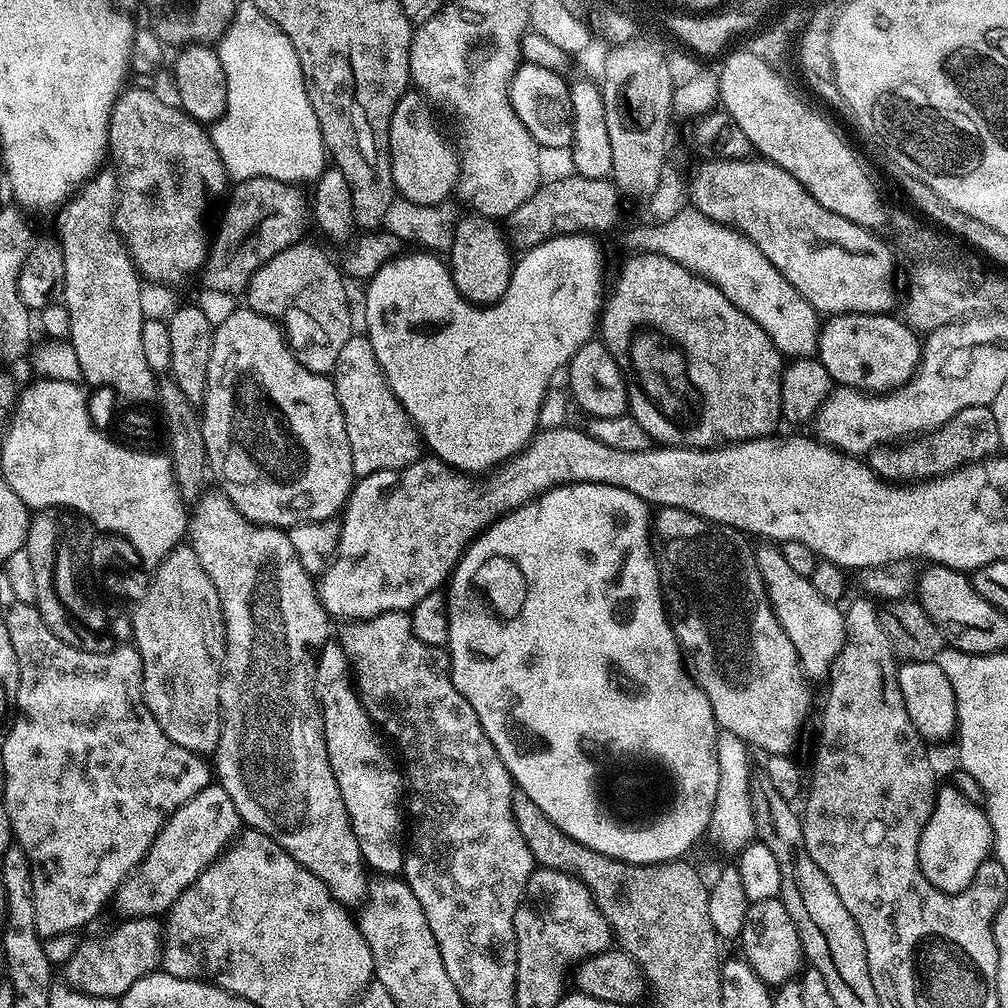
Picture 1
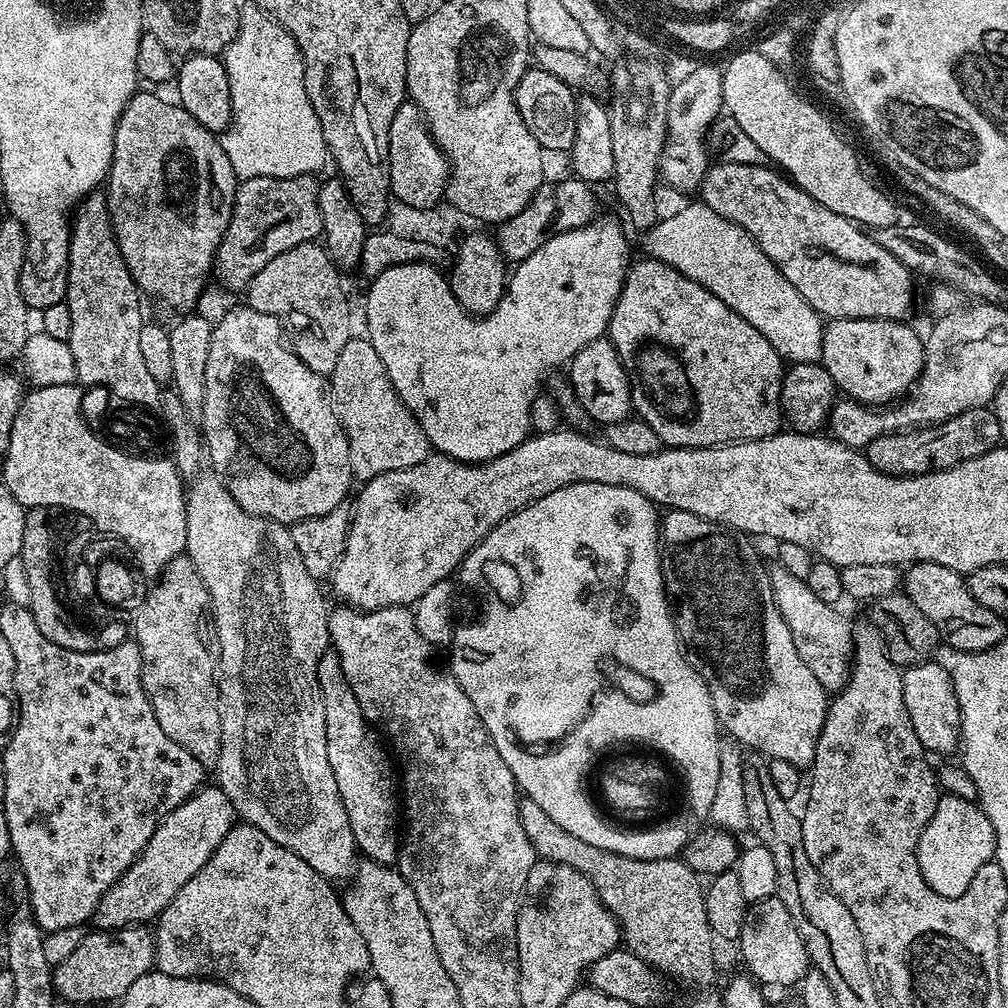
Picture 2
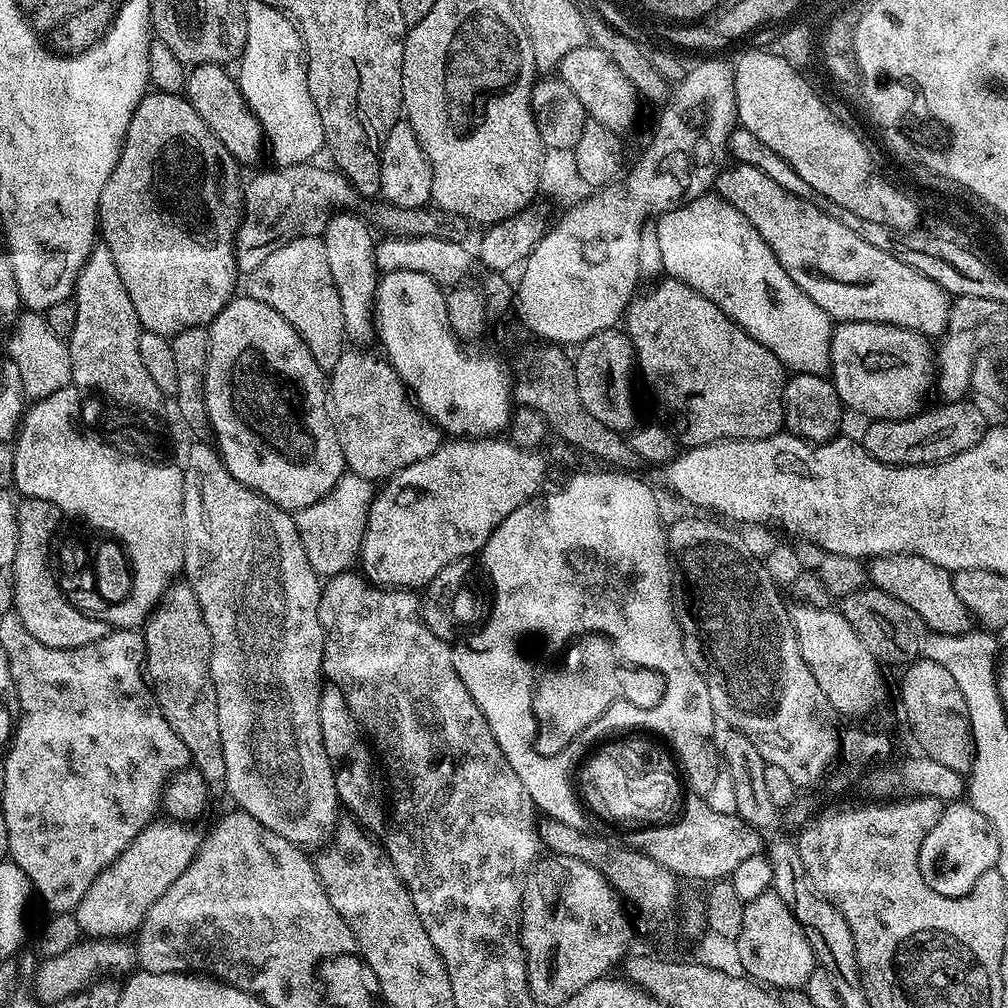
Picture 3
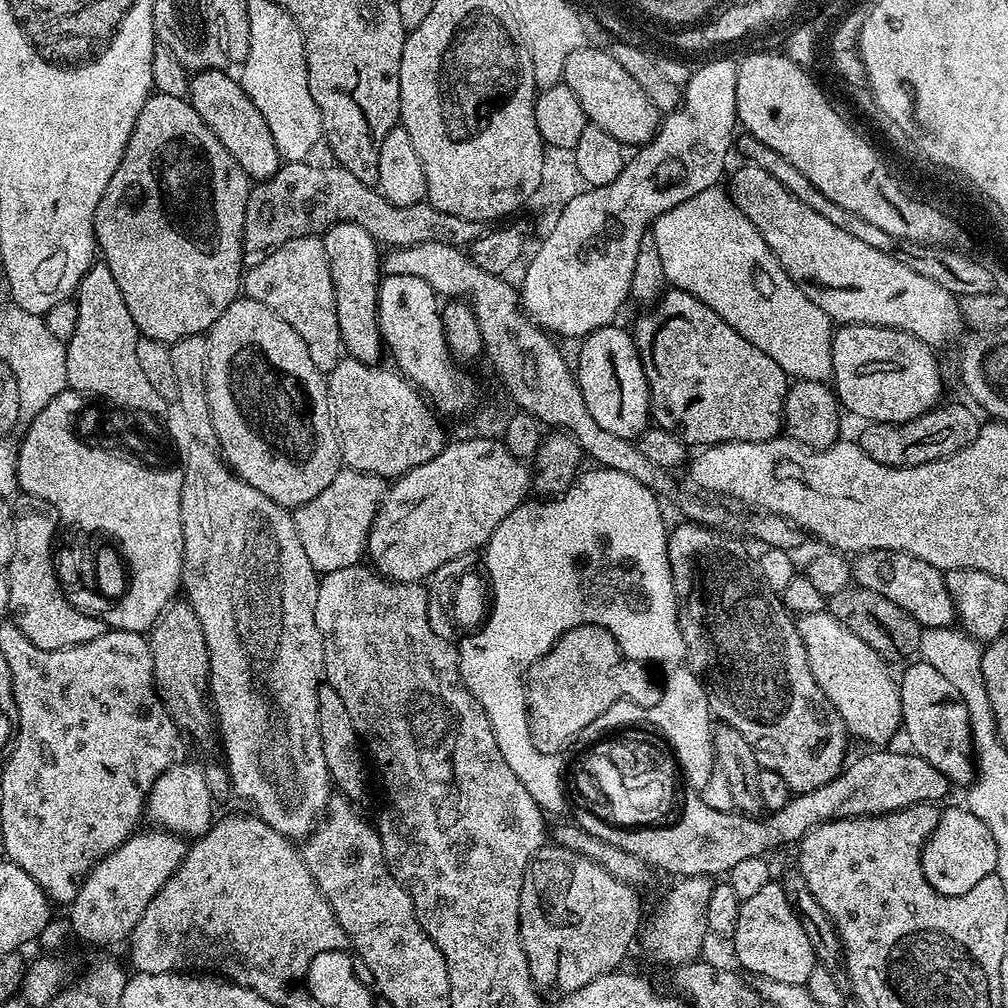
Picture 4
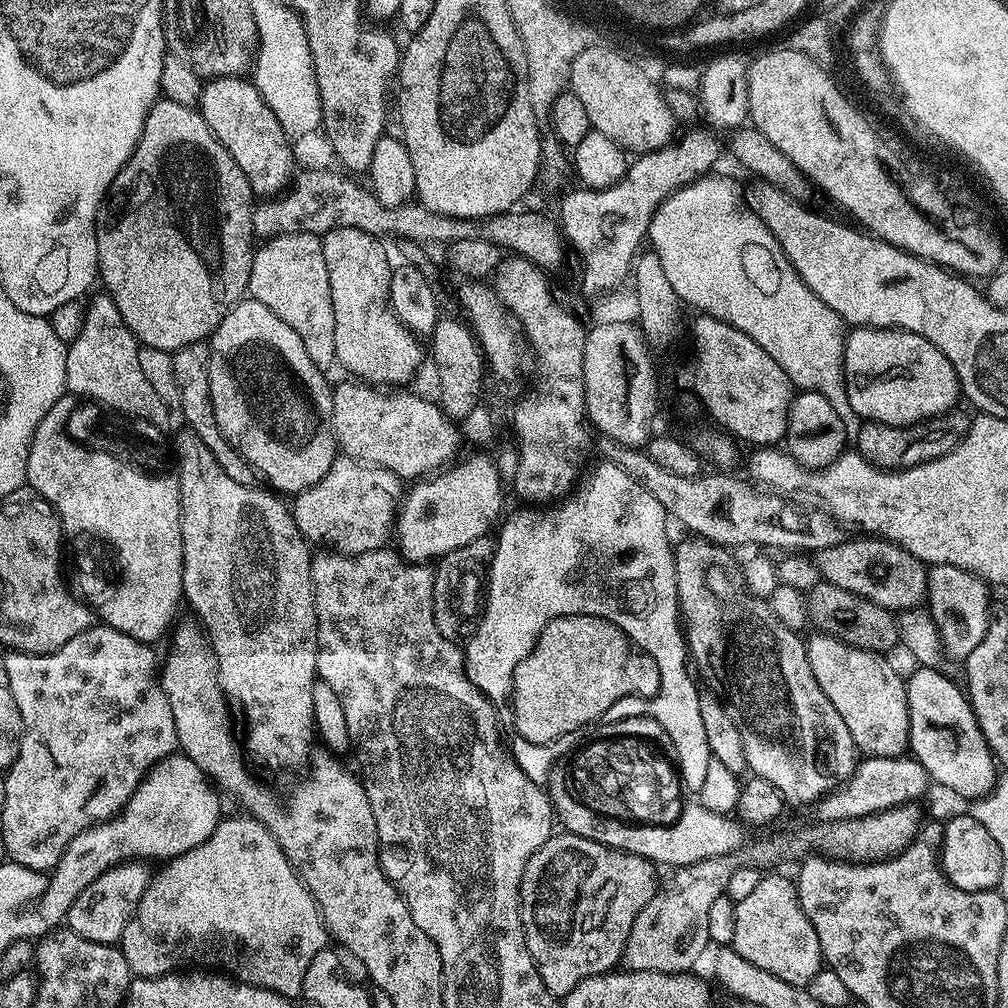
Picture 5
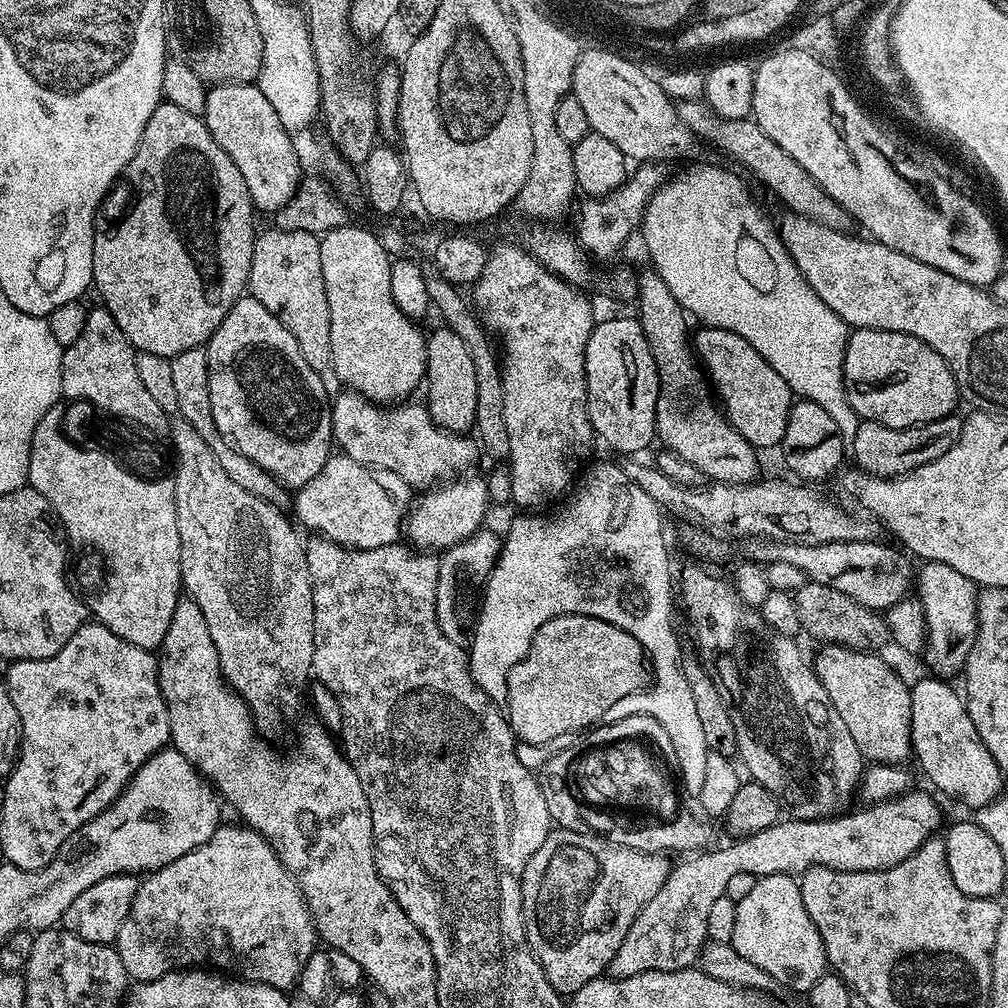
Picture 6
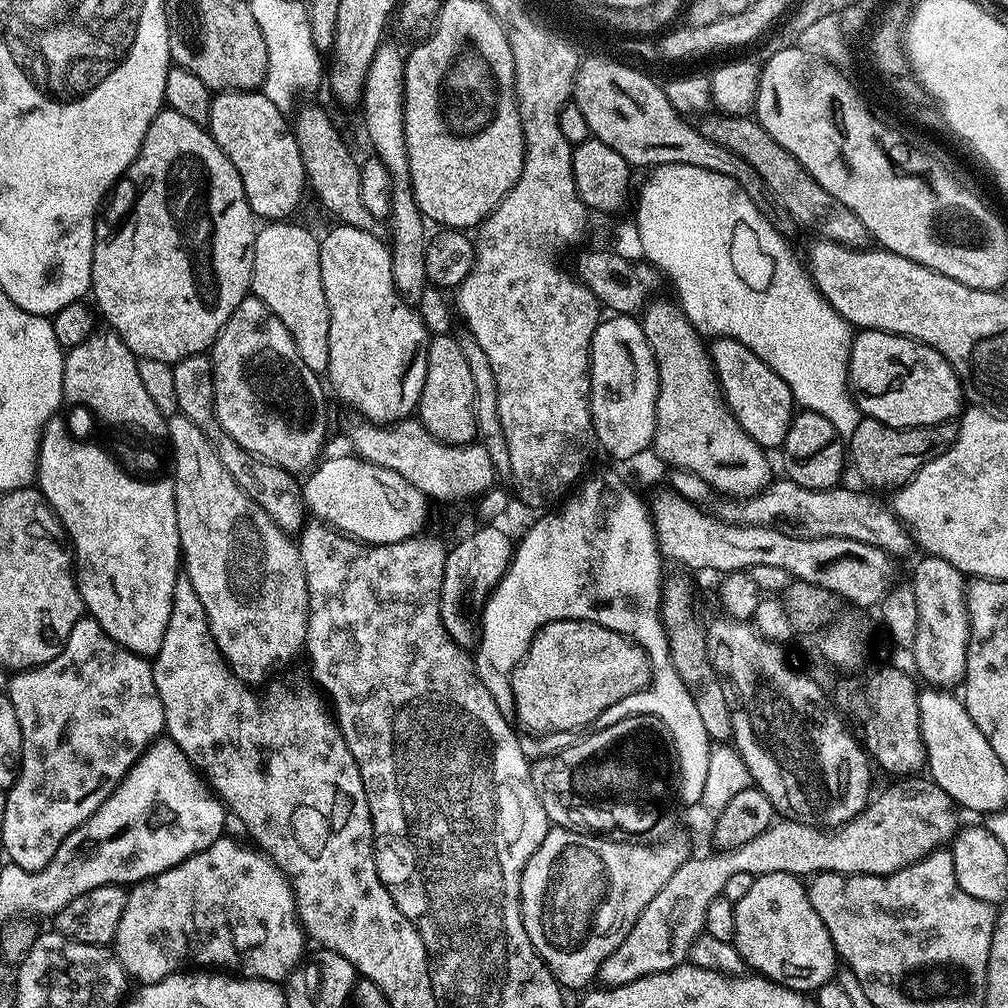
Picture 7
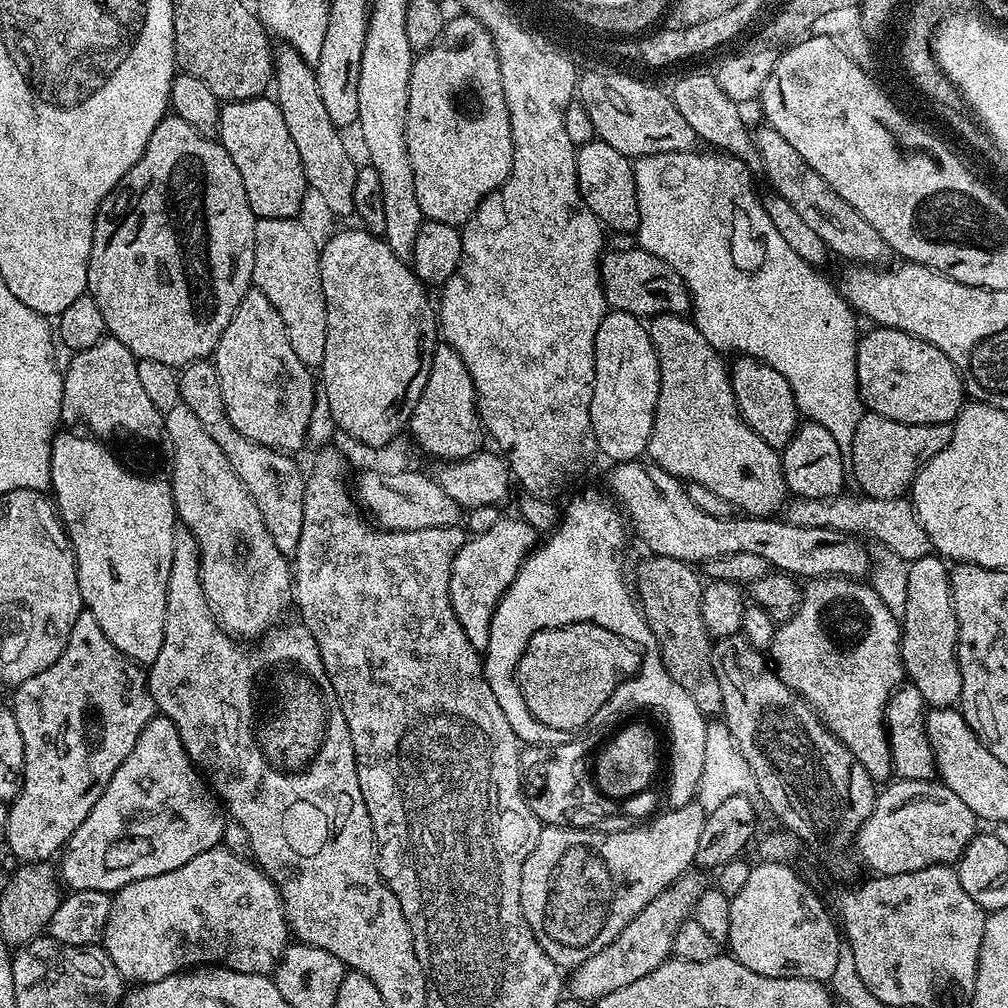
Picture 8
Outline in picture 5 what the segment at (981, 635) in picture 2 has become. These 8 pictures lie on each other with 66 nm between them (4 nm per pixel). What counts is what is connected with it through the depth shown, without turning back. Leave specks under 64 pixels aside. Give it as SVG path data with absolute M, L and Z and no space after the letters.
M845 538L832 548L823 549L824 564L822 560L822 574L827 583L842 586L842 590L850 590L870 602L878 602L878 606L893 610L916 610L928 597L928 568L923 560L910 554L906 549L893 544L891 540L883 538L860 538L864 540L851 540Z

